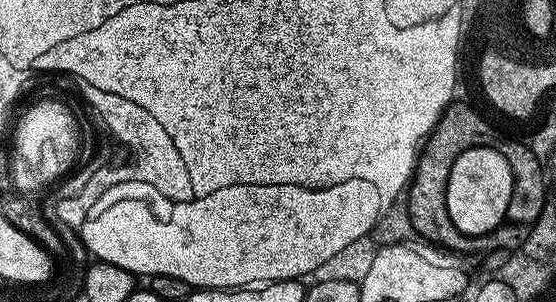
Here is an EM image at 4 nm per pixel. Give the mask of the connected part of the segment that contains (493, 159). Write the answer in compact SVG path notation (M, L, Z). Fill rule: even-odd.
M491 144L464 150L450 171L448 186L444 188L444 199L454 227L468 239L483 238L495 234L505 224L507 208L512 195L512 173L510 164Z

